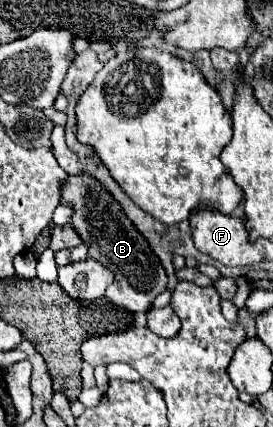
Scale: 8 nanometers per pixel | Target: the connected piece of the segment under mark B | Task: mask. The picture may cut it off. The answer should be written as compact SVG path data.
M87 174L67 178L61 190L61 202L73 204L75 214L71 218L71 226L89 246L89 256L115 270L115 282L107 288L107 300L129 312L148 311L155 296L165 290L167 276L147 240L137 234L131 220L121 212L121 206L103 190L97 180Z

